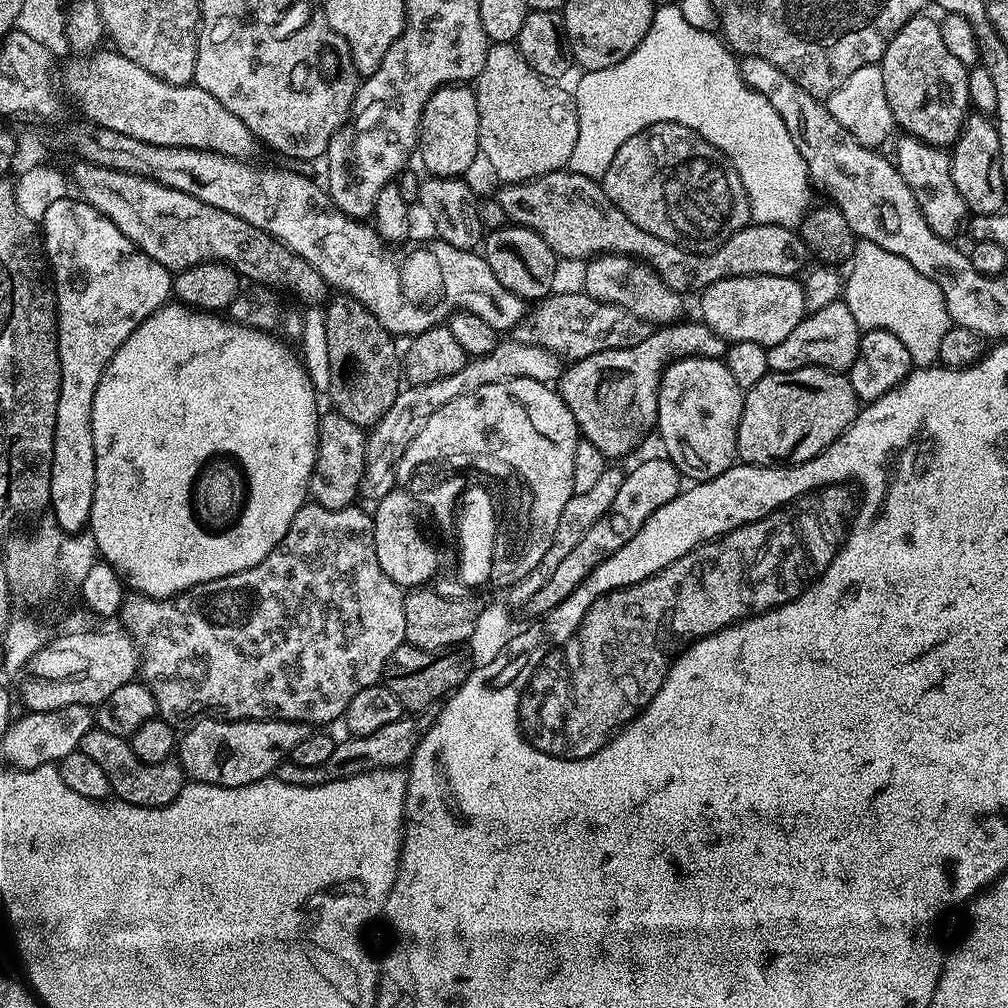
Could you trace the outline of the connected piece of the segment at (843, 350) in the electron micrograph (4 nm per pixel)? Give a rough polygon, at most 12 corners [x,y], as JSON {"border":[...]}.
{"border":[[835,300],[768,348],[773,372],[851,368],[862,329]]}

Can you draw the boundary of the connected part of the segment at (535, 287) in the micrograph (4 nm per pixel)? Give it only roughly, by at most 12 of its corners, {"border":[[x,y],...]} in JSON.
{"border":[[519,226],[489,231],[482,255],[525,302],[547,300],[556,253]]}

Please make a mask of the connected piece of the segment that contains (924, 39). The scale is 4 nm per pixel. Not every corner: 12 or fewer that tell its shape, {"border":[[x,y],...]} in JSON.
{"border":[[928,14],[879,63],[897,129],[947,149],[968,68]]}

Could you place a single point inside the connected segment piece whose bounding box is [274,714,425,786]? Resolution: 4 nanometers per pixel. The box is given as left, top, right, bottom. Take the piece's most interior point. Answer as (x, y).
(392, 747)

